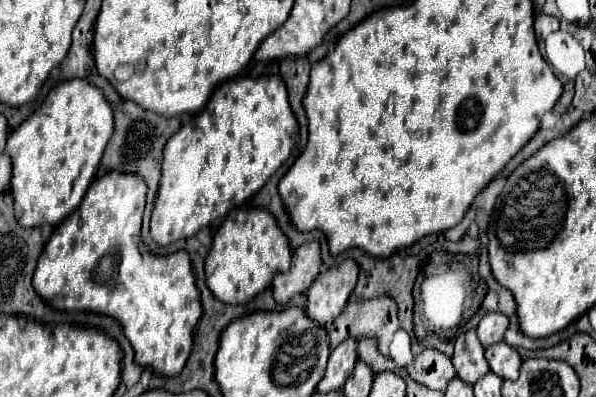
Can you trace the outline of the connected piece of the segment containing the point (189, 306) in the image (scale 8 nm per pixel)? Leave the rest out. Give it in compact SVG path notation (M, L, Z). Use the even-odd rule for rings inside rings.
M109 171L107 175L95 179L87 189L79 209L67 217L47 241L35 275L33 287L37 295L55 309L73 311L89 309L95 313L111 315L123 325L123 333L135 349L135 361L141 367L151 367L153 371L173 377L181 373L193 345L193 331L203 315L199 289L195 287L195 275L185 251L171 253L169 257L151 255L141 241L141 217L145 209L145 179L137 173Z

